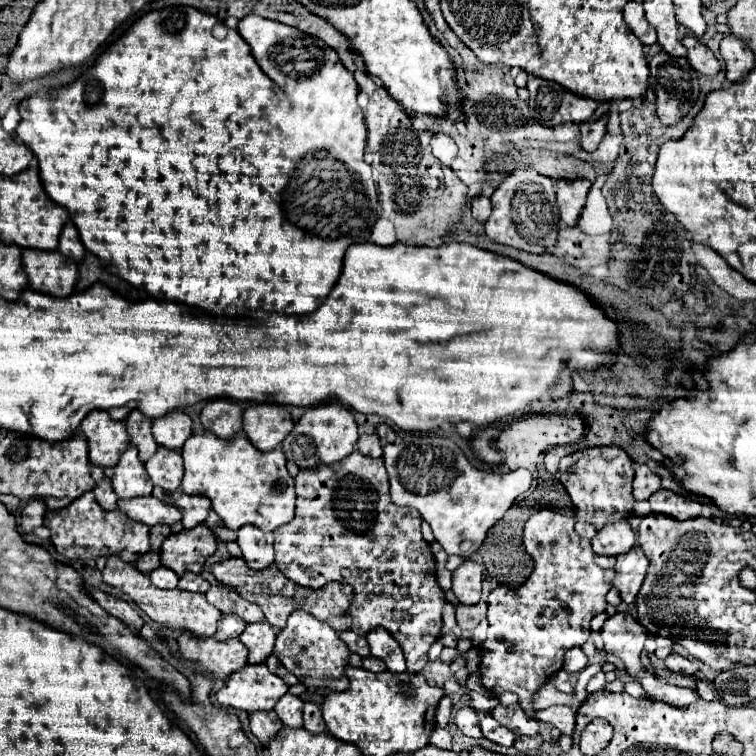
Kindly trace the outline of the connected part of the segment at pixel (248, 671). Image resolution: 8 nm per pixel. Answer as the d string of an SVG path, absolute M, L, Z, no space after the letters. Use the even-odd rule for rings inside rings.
M245 664L225 680L225 686L215 696L225 708L251 714L255 710L271 710L287 690L289 686L269 672L265 664Z

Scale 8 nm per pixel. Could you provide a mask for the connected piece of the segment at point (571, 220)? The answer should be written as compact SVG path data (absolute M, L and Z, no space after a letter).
M579 178L573 182L563 182L563 180L557 182L557 206L565 226L577 224L581 210L585 206L589 188L591 188L591 182L587 178Z

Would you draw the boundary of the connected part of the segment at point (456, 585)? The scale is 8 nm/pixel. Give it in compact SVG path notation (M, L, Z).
M465 560L453 572L453 592L461 604L477 604L479 602L481 582L483 582L483 568L473 560Z

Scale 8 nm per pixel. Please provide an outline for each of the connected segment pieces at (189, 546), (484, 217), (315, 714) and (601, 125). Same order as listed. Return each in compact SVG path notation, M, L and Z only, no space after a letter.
M205 524L181 530L167 536L161 546L161 564L183 576L185 572L199 574L205 560L217 550L217 536Z
M483 196L481 198L475 198L471 202L471 212L473 212L473 218L477 222L485 224L489 220L489 216L491 216L491 200L489 198L483 198Z
M305 702L305 708L303 708L303 720L305 720L305 724L303 724L305 730L309 730L309 732L313 732L313 734L327 732L327 726L325 726L325 722L323 722L323 718L321 718L321 710L319 710L317 704Z
M601 116L599 120L591 120L587 124L581 124L581 146L589 152L597 150L599 142L605 136L605 128L607 128L607 116Z

